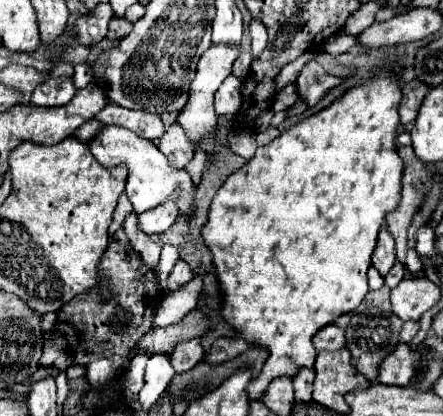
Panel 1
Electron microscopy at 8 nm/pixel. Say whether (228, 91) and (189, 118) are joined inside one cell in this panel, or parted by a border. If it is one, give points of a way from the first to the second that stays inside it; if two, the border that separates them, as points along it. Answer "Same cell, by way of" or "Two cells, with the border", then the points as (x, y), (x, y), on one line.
Two cells, with the border (220, 119), (214, 109), (214, 93), (219, 89), (219, 86), (221, 86), (223, 80), (226, 80), (229, 77), (229, 74), (232, 73)

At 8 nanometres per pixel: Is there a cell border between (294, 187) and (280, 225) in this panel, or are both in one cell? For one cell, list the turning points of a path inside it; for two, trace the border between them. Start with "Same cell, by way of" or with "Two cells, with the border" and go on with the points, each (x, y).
Same cell, by way of (279, 194)

